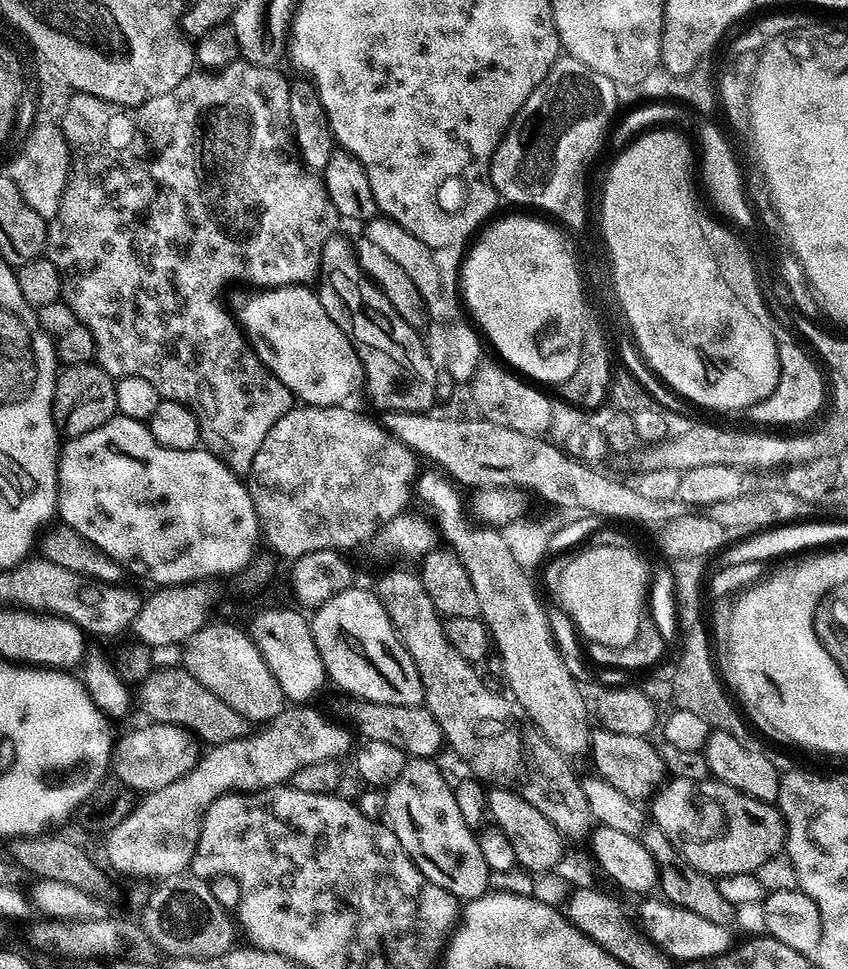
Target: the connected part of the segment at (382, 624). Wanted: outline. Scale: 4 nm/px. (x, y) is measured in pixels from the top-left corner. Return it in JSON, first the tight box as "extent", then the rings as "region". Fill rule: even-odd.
{"extent":[310,586,424,706],"region":[[[353,586],[334,594],[319,608],[311,613],[310,623],[314,646],[318,646],[318,654],[324,663],[327,679],[332,680],[344,692],[349,692],[356,700],[369,700],[374,703],[390,703],[393,706],[423,705],[424,691],[418,678],[418,670],[410,658],[410,654],[402,646],[394,626],[375,591]]]}

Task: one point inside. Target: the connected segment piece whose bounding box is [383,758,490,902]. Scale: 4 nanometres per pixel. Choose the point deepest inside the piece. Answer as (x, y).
(421, 809)

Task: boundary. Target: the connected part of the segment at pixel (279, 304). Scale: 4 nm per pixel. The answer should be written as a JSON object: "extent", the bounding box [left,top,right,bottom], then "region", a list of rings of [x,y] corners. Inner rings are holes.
{"extent":[238,284,362,407],"region":[[[287,284],[285,288],[270,288],[253,291],[253,296],[245,302],[238,312],[238,320],[242,331],[256,357],[264,367],[277,376],[293,397],[301,405],[314,407],[330,407],[343,405],[347,396],[362,384],[362,369],[360,359],[352,348],[352,342],[347,334],[326,314],[325,301],[312,293],[313,289],[301,284]]]}

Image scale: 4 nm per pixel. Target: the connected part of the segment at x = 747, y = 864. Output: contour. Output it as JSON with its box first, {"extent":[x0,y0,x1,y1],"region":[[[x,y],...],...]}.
{"extent":[651,778,786,878],"region":[[[672,778],[661,783],[658,791],[651,797],[651,819],[662,830],[662,834],[671,842],[672,847],[680,857],[694,870],[713,878],[729,876],[730,874],[755,873],[766,858],[781,855],[786,844],[784,834],[784,819],[776,804],[758,802],[720,780],[687,780]]]}

